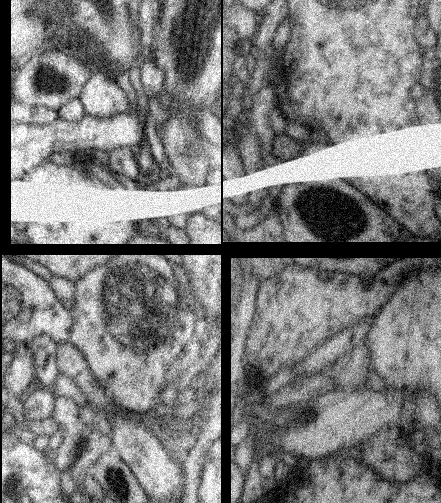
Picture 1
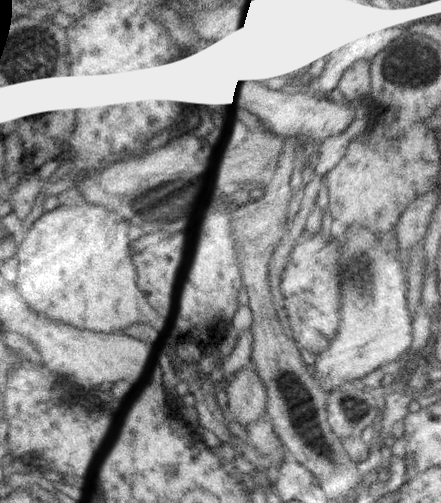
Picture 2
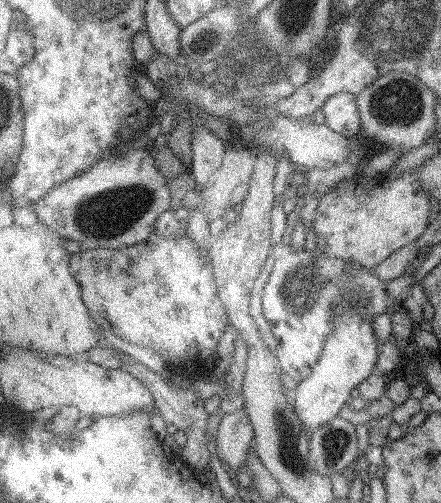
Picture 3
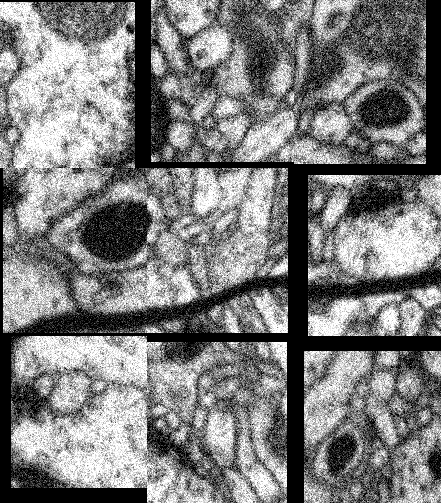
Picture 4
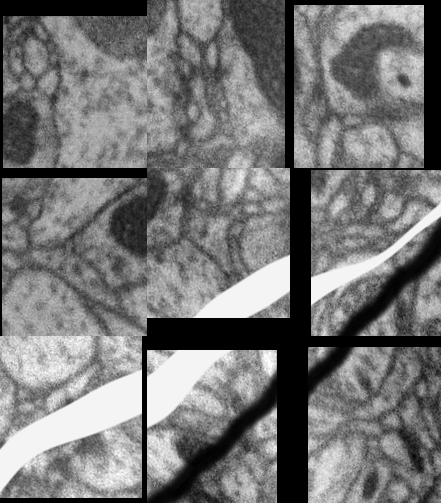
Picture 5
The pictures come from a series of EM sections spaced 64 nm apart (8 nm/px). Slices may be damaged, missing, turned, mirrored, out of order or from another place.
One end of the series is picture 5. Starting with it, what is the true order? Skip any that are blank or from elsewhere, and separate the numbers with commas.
5, 1, 4, 3, 2

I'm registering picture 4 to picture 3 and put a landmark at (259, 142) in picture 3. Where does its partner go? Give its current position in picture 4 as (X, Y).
(265, 155)

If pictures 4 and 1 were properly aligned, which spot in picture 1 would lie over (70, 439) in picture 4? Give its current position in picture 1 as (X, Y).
(392, 497)

